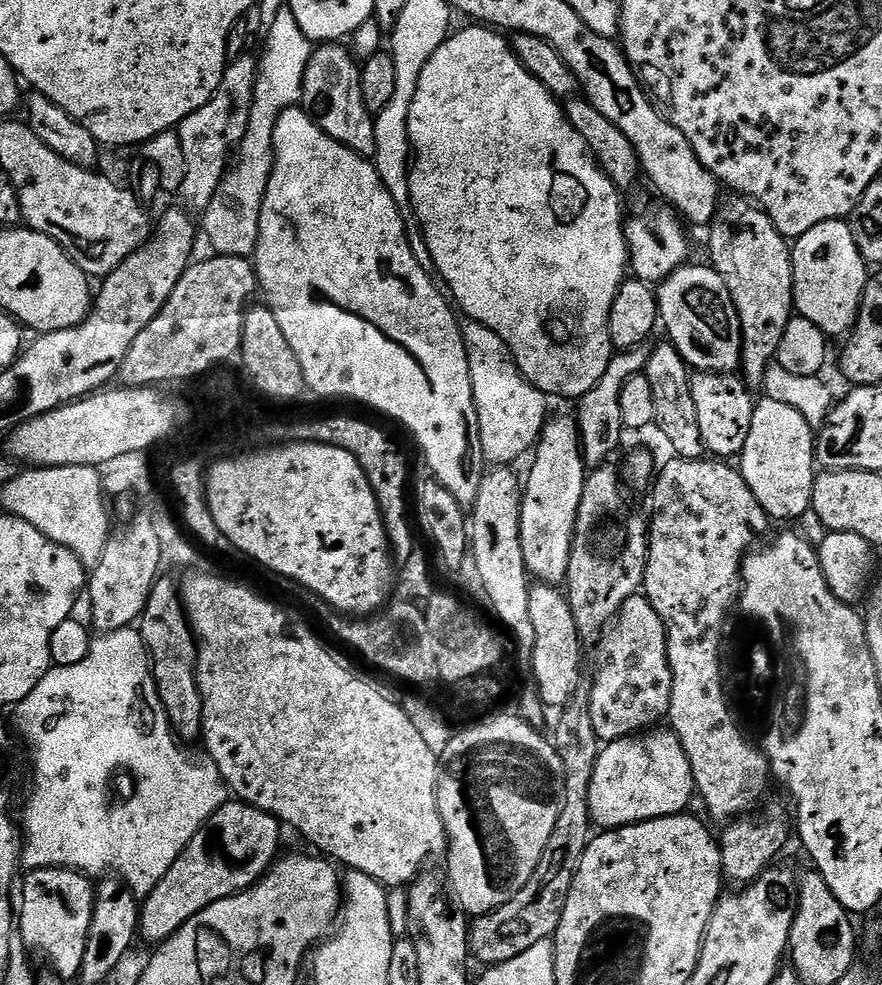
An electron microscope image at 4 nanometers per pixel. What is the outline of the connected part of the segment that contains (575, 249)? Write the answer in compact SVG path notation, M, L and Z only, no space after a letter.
M468 26L472 28L464 28L453 31L449 35L447 42L442 46L438 46L438 50L434 50L434 54L430 58L430 62L426 62L426 66L422 70L422 78L418 78L418 90L414 90L414 102L410 102L410 114L408 115L408 143L412 145L412 154L410 157L410 167L408 169L408 185L410 186L410 198L412 199L412 209L416 215L416 220L420 224L420 233L424 235L426 246L430 250L430 258L432 259L431 267L436 268L435 275L442 281L443 287L450 293L451 299L454 301L455 307L465 312L469 321L488 328L495 336L502 338L502 342L506 342L506 346L512 351L512 358L516 361L516 365L520 368L520 373L525 376L536 388L540 389L545 396L555 398L555 396L565 396L566 399L575 401L577 398L585 396L591 388L596 387L596 383L602 378L602 374L606 374L606 366L612 360L614 349L612 347L612 339L608 333L608 323L610 322L610 310L614 306L614 298L618 294L621 284L626 279L626 273L629 271L628 263L628 244L624 241L625 221L620 220L620 196L621 189L612 183L612 179L596 165L596 161L592 159L586 142L582 142L582 138L574 130L574 126L569 122L565 109L562 107L561 101L552 95L550 90L546 90L546 86L542 86L542 82L538 82L538 78L534 78L534 74L530 74L526 70L526 66L522 66L522 62L512 53L512 45L507 39L503 40L499 31L493 30L488 26Z

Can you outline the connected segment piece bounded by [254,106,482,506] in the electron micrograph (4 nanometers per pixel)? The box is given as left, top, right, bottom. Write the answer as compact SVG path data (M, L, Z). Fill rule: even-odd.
M293 106L284 111L278 118L278 126L274 126L272 173L268 179L268 189L260 211L260 229L254 253L254 267L259 291L262 296L264 292L265 298L268 299L265 300L267 307L272 309L274 318L278 318L278 326L282 326L282 334L286 342L290 342L290 350L294 350L294 358L298 358L298 366L302 368L307 391L313 392L316 396L329 396L332 400L357 400L358 403L365 404L366 407L373 408L374 411L381 412L392 420L397 420L416 439L416 444L420 447L429 470L432 471L429 472L431 479L437 480L461 506L471 506L482 475L481 469L476 469L472 464L481 463L482 457L474 443L476 407L470 386L470 366L464 345L464 335L460 333L461 321L452 317L453 305L446 299L445 293L438 287L429 269L420 264L418 258L414 258L414 250L410 250L410 242L402 226L402 214L398 214L398 206L394 198L390 198L390 190L386 190L382 178L376 173L375 163L329 138L300 106ZM464 463L468 463L464 472L456 468Z

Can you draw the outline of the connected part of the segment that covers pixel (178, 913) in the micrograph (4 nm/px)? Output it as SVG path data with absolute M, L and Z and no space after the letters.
M229 802L222 805L201 826L198 834L194 834L194 838L188 843L188 848L182 856L177 858L174 866L166 870L166 878L162 878L158 886L154 886L150 895L143 897L142 907L139 909L139 935L141 937L144 935L152 946L159 946L165 940L169 940L190 917L206 910L206 906L227 896L234 896L237 892L243 892L246 888L251 888L277 863L278 853L281 851L279 850L280 831L282 831L280 821L268 812L258 810L243 802Z

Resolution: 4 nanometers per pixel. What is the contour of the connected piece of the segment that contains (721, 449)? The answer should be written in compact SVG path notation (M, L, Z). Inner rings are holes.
M696 372L690 383L694 414L705 453L716 458L739 457L740 451L746 446L752 425L753 393L739 375L730 372Z

